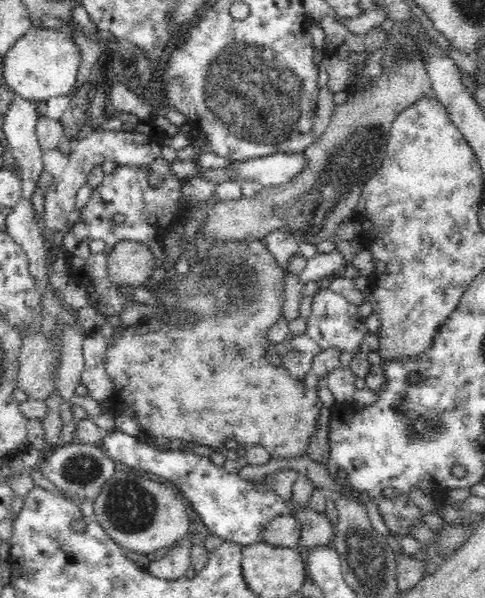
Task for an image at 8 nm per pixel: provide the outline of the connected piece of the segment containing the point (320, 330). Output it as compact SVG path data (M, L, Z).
M323 287L314 294L311 310L311 315L307 318L305 333L321 347L322 351L336 348L348 358L358 350L367 329L363 319L358 316L357 305L349 303L349 299L341 293Z

